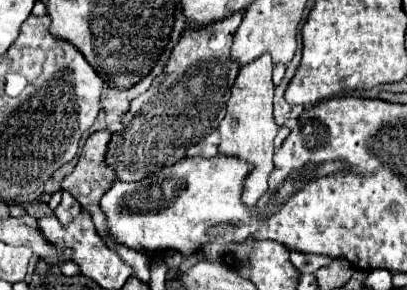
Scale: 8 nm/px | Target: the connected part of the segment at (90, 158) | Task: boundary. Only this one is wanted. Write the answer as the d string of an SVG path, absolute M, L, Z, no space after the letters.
M109 130L95 132L83 146L77 166L63 180L63 190L73 194L83 208L89 210L93 220L103 220L103 212L99 206L101 196L109 190L109 186L117 180L115 172L105 164L107 144L111 140Z

